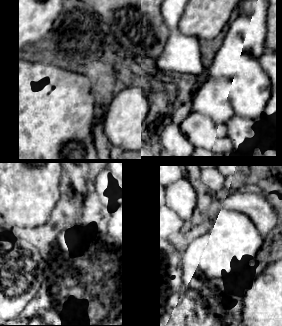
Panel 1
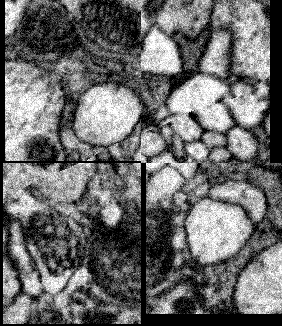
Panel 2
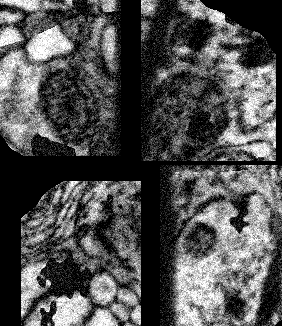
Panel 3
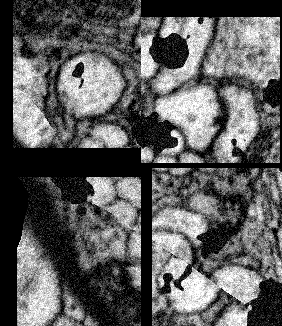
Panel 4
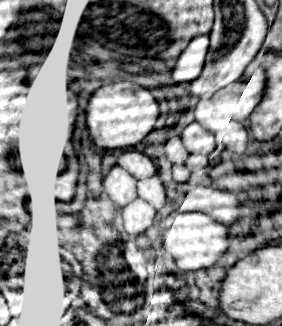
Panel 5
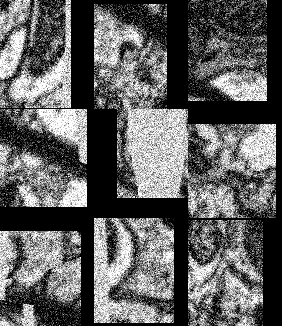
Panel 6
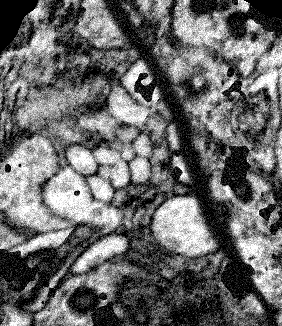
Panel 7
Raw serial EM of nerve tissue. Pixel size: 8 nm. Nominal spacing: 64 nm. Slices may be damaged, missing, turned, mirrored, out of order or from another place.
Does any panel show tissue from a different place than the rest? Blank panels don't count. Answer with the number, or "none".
none

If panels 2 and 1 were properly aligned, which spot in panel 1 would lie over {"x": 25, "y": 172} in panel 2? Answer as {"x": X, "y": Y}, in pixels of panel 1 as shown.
{"x": 14, "y": 177}

